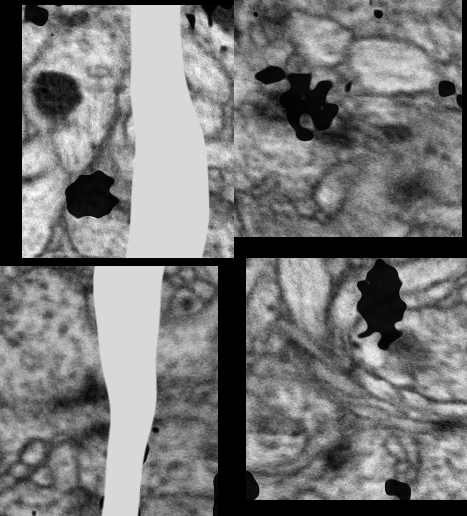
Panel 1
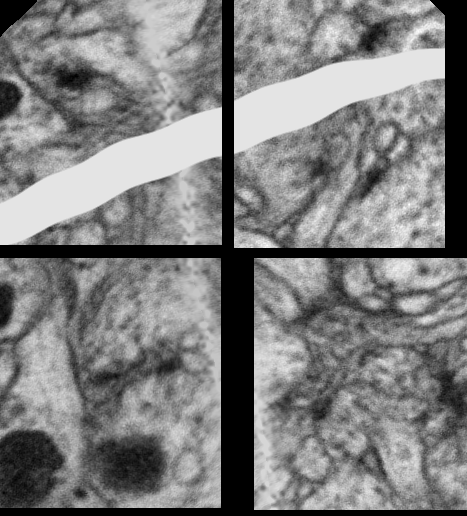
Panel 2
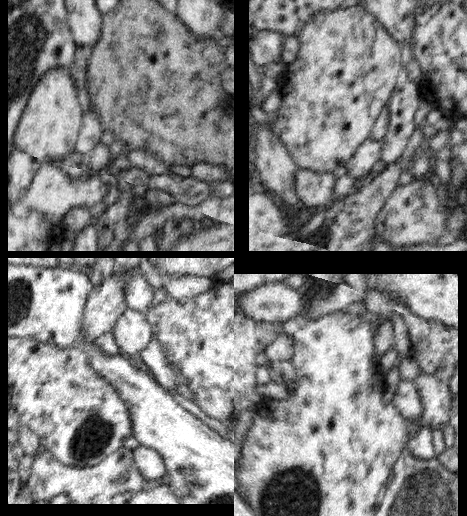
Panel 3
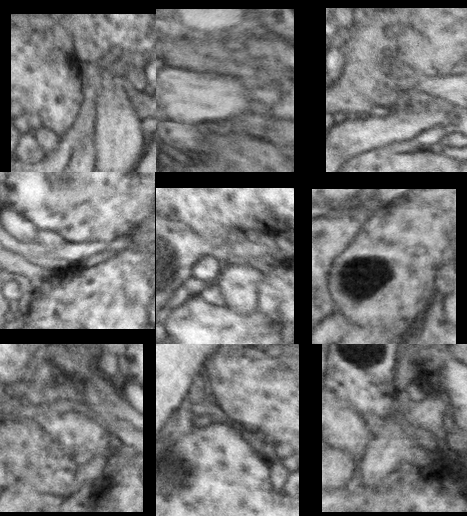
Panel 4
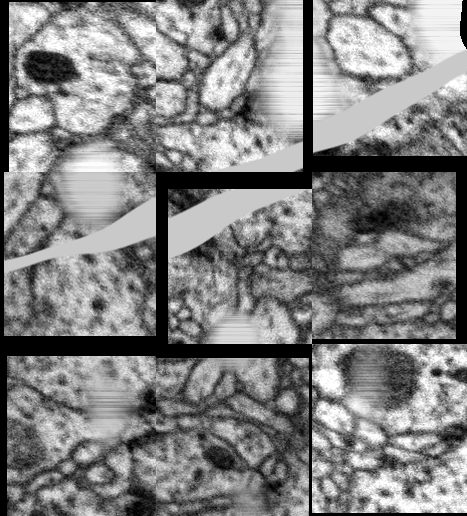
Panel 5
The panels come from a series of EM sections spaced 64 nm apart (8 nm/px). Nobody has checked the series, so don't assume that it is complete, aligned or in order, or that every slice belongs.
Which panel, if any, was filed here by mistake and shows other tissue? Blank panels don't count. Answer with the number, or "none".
none

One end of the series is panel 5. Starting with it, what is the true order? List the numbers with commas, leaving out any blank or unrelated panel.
5, 1, 4, 2, 3

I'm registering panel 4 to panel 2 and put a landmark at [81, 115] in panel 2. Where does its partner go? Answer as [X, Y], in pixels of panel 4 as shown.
[404, 417]

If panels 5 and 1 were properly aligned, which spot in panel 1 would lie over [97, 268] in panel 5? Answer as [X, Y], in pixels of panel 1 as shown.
[48, 288]

